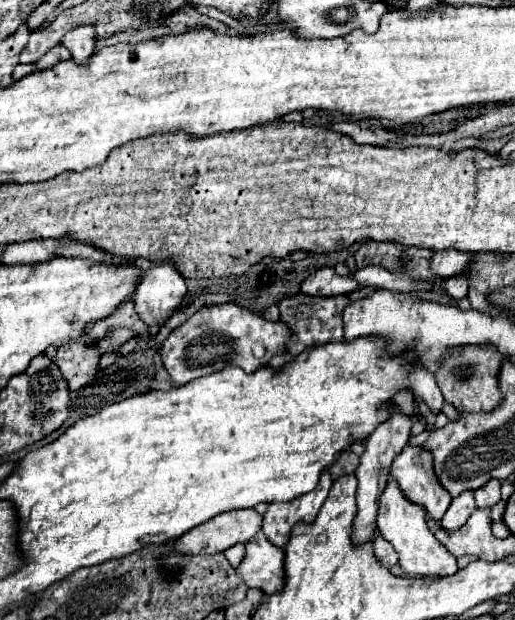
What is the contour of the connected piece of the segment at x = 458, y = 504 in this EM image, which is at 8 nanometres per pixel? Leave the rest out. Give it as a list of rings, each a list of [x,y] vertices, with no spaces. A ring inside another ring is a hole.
[[[465,491],[459,497],[455,497],[453,503],[449,505],[445,517],[441,519],[441,527],[443,529],[463,527],[463,523],[467,523],[467,517],[471,515],[471,511],[475,511],[475,499],[473,499],[471,491]]]

